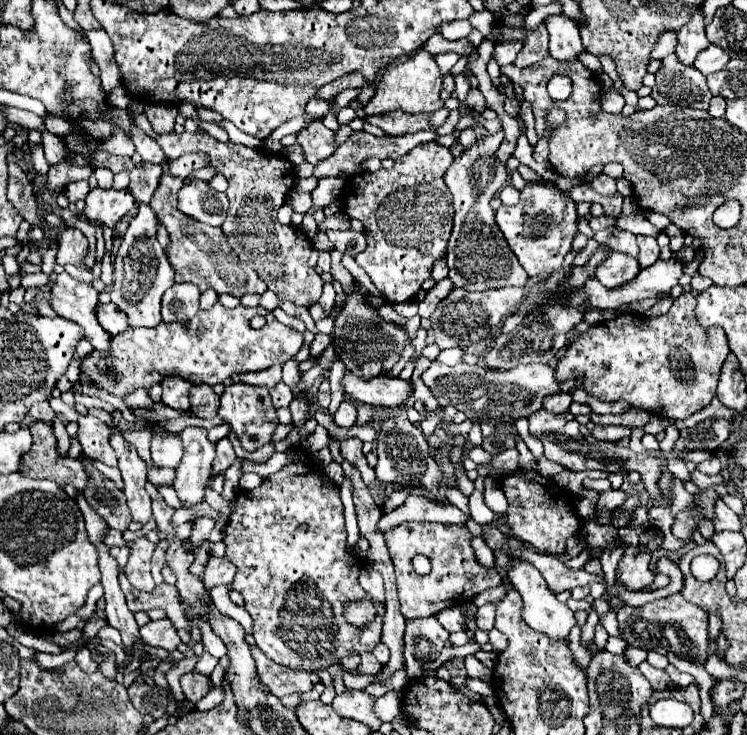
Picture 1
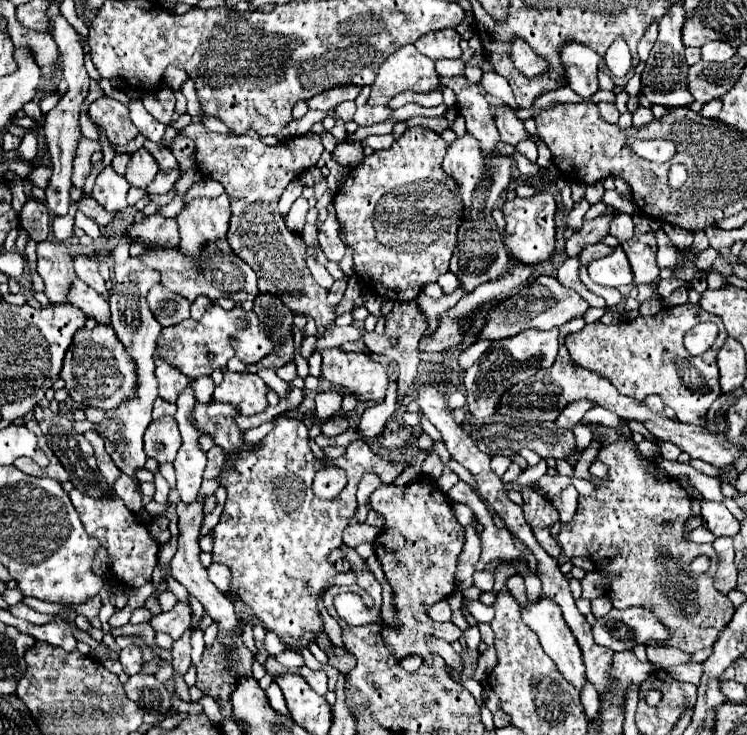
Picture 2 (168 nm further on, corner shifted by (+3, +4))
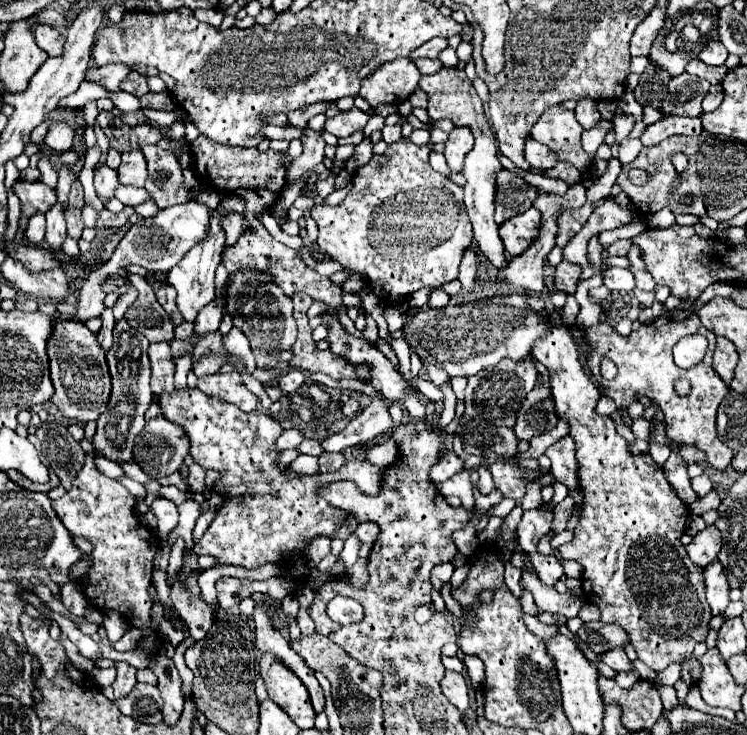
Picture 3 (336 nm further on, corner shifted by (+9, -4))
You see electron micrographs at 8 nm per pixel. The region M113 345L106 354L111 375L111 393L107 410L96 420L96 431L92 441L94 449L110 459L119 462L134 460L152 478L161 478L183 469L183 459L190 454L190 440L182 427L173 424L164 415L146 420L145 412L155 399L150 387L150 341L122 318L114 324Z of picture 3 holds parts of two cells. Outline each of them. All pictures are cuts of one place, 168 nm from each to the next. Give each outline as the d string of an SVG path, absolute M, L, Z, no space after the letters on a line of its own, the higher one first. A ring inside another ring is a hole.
M124 318L114 324L113 336L113 345L106 354L112 389L107 410L96 420L97 432L92 444L97 453L104 455L110 461L130 462L133 460L134 439L145 427L145 412L155 399L150 387L152 375L148 356L150 341L137 329L132 329Z
M164 415L146 420L145 427L134 439L133 460L152 478L161 478L183 469L183 459L190 454L190 440L182 427L173 424Z

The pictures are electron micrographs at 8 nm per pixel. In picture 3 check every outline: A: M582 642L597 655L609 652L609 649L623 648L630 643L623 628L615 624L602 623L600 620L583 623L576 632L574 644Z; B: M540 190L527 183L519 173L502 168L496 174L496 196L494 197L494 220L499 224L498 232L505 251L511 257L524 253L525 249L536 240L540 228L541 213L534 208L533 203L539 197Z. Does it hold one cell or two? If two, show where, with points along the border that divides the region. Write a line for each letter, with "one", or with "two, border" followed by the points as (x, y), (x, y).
A: one
B: two, border (533, 208), (511, 216), (499, 225)

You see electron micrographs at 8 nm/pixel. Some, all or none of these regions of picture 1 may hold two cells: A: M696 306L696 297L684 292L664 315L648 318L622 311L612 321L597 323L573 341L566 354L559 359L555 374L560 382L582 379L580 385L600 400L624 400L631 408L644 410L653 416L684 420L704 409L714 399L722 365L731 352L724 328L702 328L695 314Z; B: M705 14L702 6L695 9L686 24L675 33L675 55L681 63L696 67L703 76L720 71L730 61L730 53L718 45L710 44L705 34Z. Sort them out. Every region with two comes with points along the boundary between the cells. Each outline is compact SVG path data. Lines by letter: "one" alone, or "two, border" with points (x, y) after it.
A: one
B: two, border (711, 44), (708, 44), (694, 58), (693, 65)

